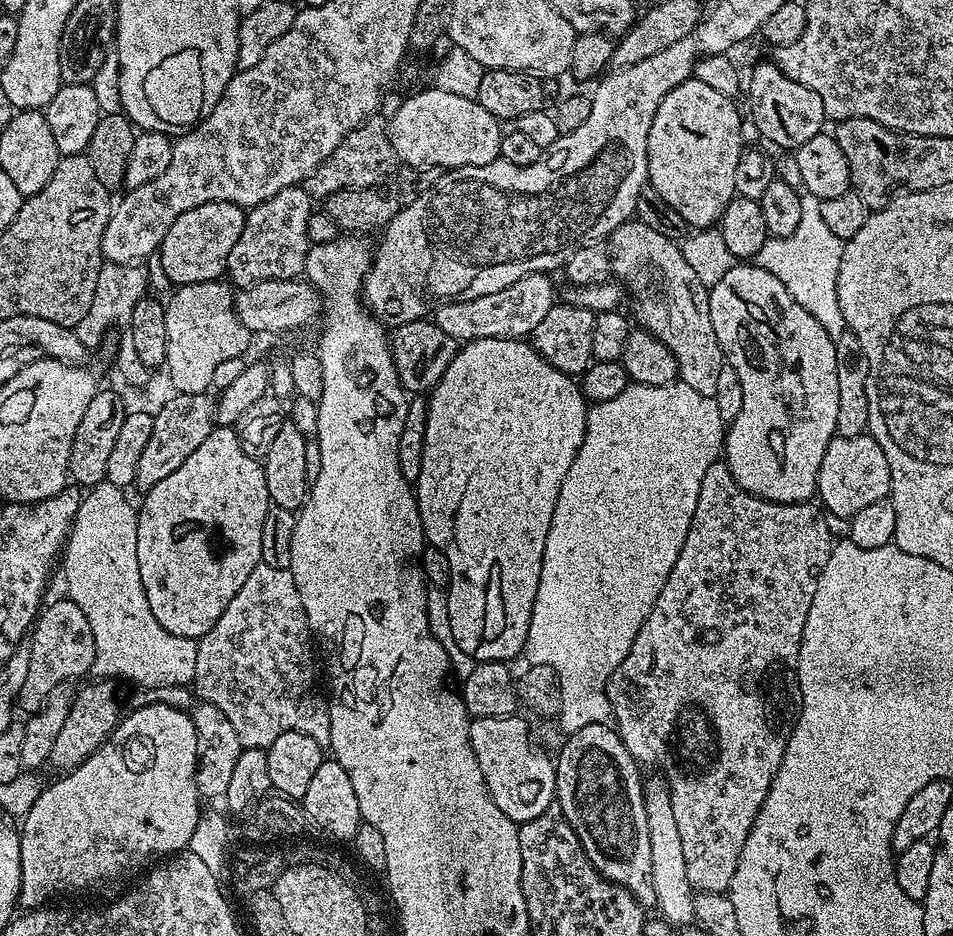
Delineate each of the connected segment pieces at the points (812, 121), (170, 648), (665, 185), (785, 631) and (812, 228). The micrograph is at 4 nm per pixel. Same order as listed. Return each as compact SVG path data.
M774 62L756 64L752 68L752 77L746 80L746 96L752 107L752 120L756 128L772 144L780 148L795 150L802 142L810 142L825 127L826 117L822 98L814 94L802 82L794 82L794 78L786 78L782 70Z
M104 481L98 483L92 489L89 489L82 497L78 508L78 514L75 515L75 521L68 533L68 539L62 549L62 564L64 560L64 584L68 587L66 592L67 599L73 600L78 606L78 610L82 610L82 614L86 614L86 622L90 622L90 631L94 633L94 662L92 663L92 672L97 677L107 678L113 682L120 680L129 680L132 684L137 684L140 688L180 688L183 684L191 685L195 681L194 662L196 661L196 645L197 641L190 638L182 638L178 634L170 634L170 630L166 630L166 626L162 626L162 622L158 622L158 618L154 618L154 614L150 614L150 602L146 602L146 590L142 586L142 574L138 574L138 546L136 538L138 534L139 511L137 507L130 504L126 498L125 489L114 486L113 483Z
M693 78L670 90L670 94L662 98L658 114L654 114L648 139L648 184L662 194L666 206L674 206L674 210L682 214L689 229L713 227L736 195L734 170L738 170L738 158L742 151L740 112L736 103L733 97L718 94L718 90L706 86L706 82Z
M712 464L702 477L702 490L698 490L698 506L694 510L686 542L682 542L682 554L678 554L678 562L674 562L674 570L670 570L670 578L666 578L666 586L662 586L662 594L658 594L658 602L654 602L646 622L642 622L642 630L638 630L634 646L630 646L626 658L618 662L618 670L614 670L614 674L610 674L608 679L608 701L613 717L619 720L620 716L618 731L625 746L633 750L664 748L664 753L660 756L660 764L664 767L662 775L668 781L670 802L674 806L674 822L678 822L678 835L682 838L686 878L690 878L697 893L727 893L734 878L734 870L738 870L738 858L742 858L742 846L746 846L746 838L754 826L754 818L758 810L762 810L762 802L774 782L788 739L792 736L792 728L796 725L796 717L800 715L800 684L796 681L796 667L800 661L806 614L810 614L810 602L814 602L818 578L834 547L827 519L829 517L812 502L775 504L743 492L738 482L734 482L727 464Z
M804 194L800 201L802 222L798 222L798 230L789 236L771 237L762 246L762 250L758 250L754 263L762 270L770 270L770 274L774 274L778 282L790 290L790 298L814 314L814 318L818 318L818 326L822 326L828 336L835 338L846 331L842 306L838 306L838 266L844 253L845 241L827 228L818 198Z

